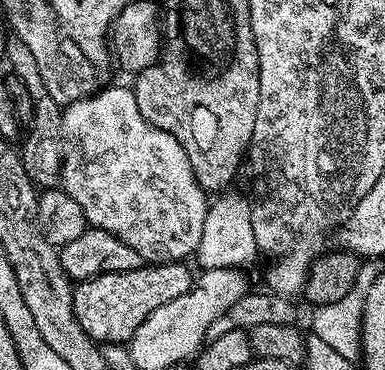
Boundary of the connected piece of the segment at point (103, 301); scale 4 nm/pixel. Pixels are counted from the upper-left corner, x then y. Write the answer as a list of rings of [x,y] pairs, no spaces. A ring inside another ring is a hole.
[[[145,263],[139,269],[101,273],[89,281],[80,282],[73,291],[75,319],[95,342],[128,342],[151,311],[163,307],[163,303],[171,303],[171,299],[179,299],[179,295],[192,289],[195,277],[189,274],[187,266],[185,263]]]

